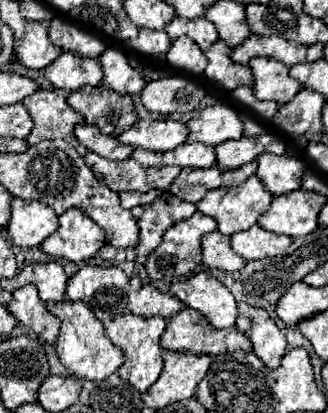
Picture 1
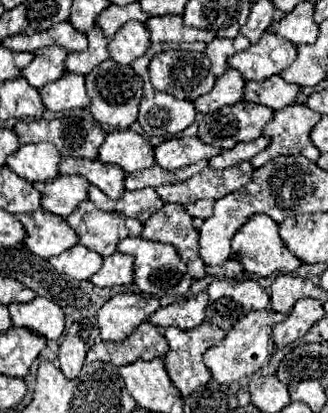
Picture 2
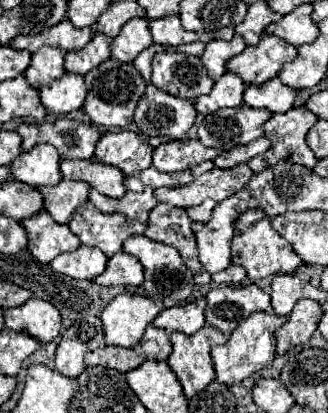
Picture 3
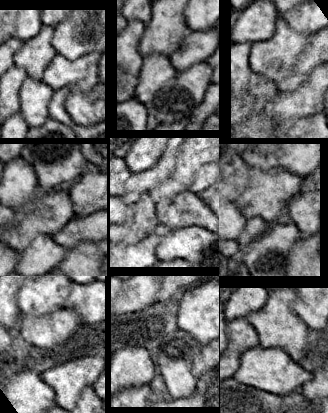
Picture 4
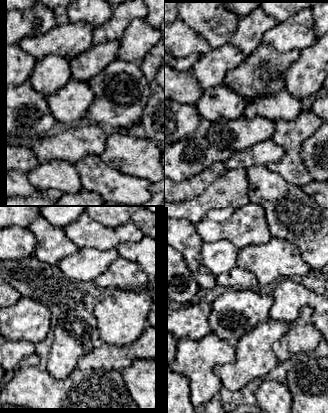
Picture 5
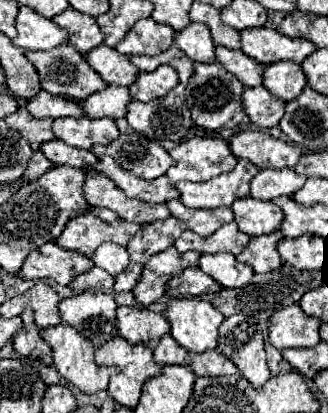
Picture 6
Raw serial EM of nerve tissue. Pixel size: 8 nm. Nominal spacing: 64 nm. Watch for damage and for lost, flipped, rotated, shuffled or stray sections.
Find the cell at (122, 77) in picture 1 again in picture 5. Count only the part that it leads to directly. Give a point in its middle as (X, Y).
(218, 103)

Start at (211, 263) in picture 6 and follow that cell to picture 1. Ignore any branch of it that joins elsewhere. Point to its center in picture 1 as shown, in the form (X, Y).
(255, 243)

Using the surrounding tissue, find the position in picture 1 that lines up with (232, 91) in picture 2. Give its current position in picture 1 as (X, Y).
(111, 74)

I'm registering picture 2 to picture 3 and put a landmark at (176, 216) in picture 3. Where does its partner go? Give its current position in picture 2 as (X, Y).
(176, 215)

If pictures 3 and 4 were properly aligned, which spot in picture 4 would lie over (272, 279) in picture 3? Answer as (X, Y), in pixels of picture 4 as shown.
(285, 208)

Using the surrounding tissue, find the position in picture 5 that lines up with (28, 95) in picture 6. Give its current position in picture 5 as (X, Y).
(300, 98)

